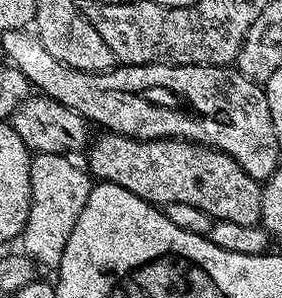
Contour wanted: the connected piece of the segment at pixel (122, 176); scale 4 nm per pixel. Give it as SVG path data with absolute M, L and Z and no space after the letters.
M108 131L100 135L87 150L88 172L98 182L110 181L158 207L187 203L218 221L244 225L260 222L261 185L227 154L180 139L139 141L136 137Z

